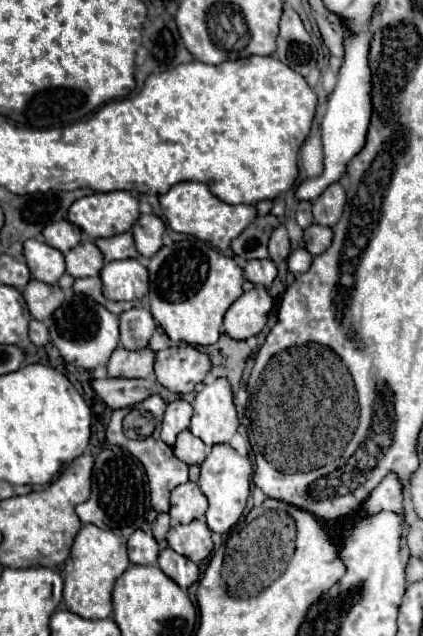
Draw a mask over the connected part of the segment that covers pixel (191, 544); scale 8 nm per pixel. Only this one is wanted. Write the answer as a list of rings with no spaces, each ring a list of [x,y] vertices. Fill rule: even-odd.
[[[196,519],[192,523],[188,523],[188,525],[174,525],[168,531],[166,541],[176,553],[192,559],[194,563],[200,563],[214,549],[214,543],[212,543],[210,535],[212,535],[212,531],[208,529],[206,521]]]

